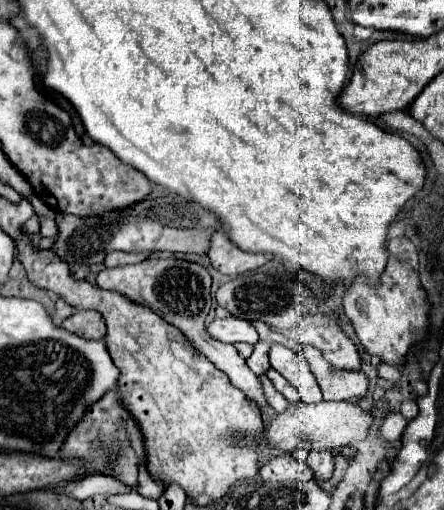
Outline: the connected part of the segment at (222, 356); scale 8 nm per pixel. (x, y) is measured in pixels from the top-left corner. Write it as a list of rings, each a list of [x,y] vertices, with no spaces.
[[[148,259],[136,265],[122,265],[114,269],[102,269],[98,273],[98,287],[106,291],[116,291],[124,297],[128,297],[136,305],[144,305],[152,309],[156,315],[160,315],[166,323],[174,325],[184,333],[184,337],[192,343],[192,347],[202,353],[208,361],[214,363],[216,369],[224,371],[234,387],[238,387],[256,407],[266,413],[270,409],[260,377],[248,369],[246,361],[236,353],[234,345],[226,345],[220,341],[214,341],[204,333],[204,321],[210,311],[210,285],[212,277],[210,273],[194,263],[178,261],[178,259]]]

